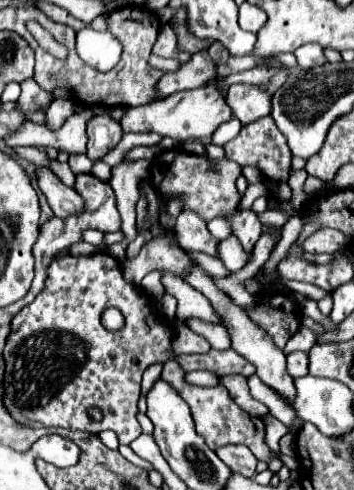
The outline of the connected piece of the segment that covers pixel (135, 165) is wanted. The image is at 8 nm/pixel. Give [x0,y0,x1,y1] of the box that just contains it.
[109,160,151,260]

